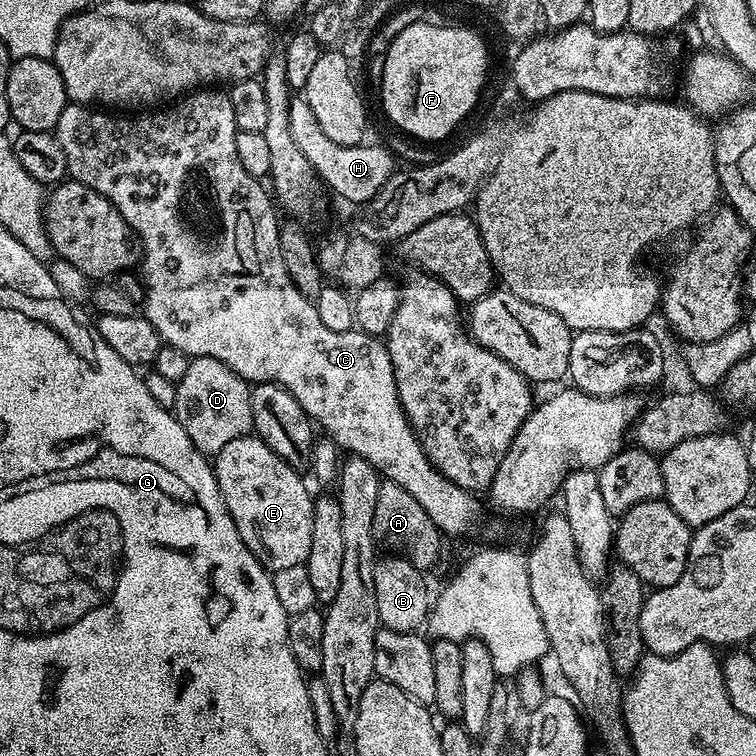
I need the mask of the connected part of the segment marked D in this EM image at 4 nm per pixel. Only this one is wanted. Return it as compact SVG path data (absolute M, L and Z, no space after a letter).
M191 357L186 366L186 375L175 386L176 421L182 430L186 430L186 434L190 434L190 442L194 442L198 451L215 454L226 446L226 442L234 442L234 438L242 438L252 432L252 388L249 381L234 374L234 370L218 362L218 358Z

